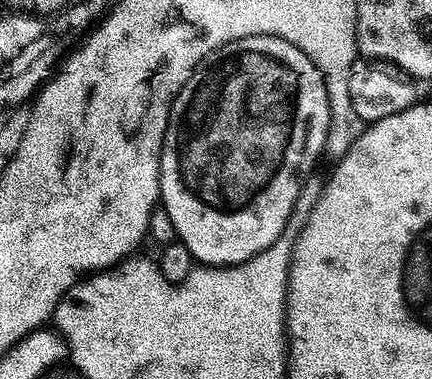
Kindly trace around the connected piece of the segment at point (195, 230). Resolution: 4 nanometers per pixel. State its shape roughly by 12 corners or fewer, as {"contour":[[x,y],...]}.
{"contour":[[301,48],[209,52],[159,197],[205,266],[269,248],[331,107]]}

